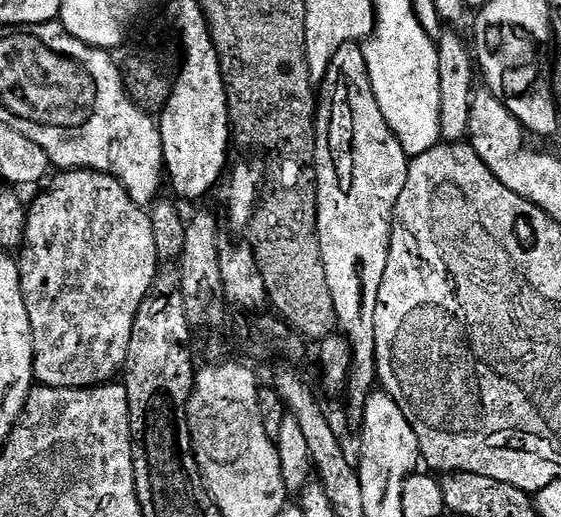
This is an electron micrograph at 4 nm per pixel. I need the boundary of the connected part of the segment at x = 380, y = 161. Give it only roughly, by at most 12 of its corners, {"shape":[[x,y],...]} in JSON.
{"shape":[[358,45],[315,111],[315,211],[351,424],[409,156]]}

